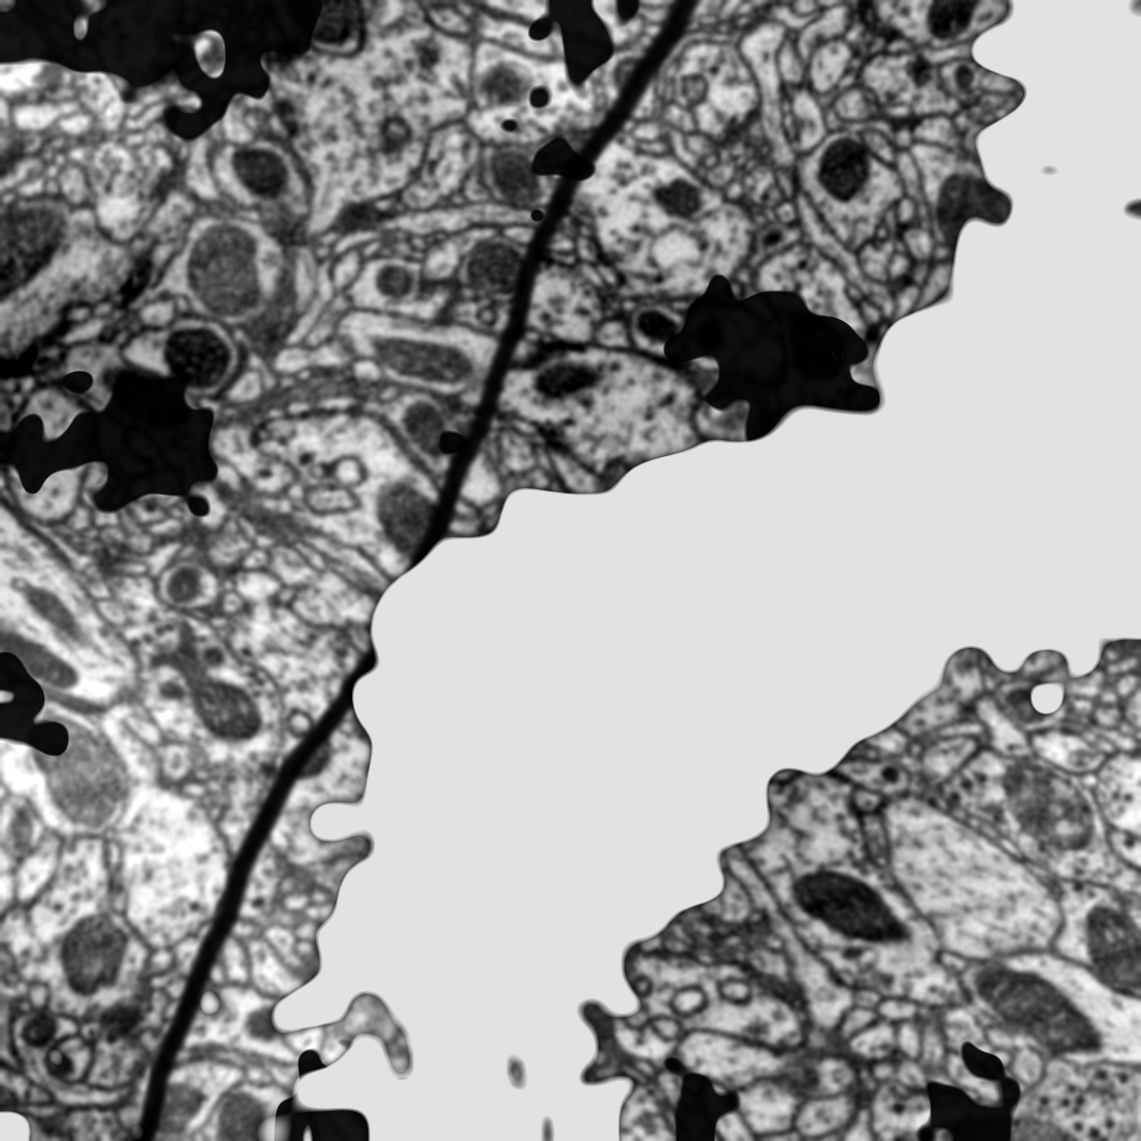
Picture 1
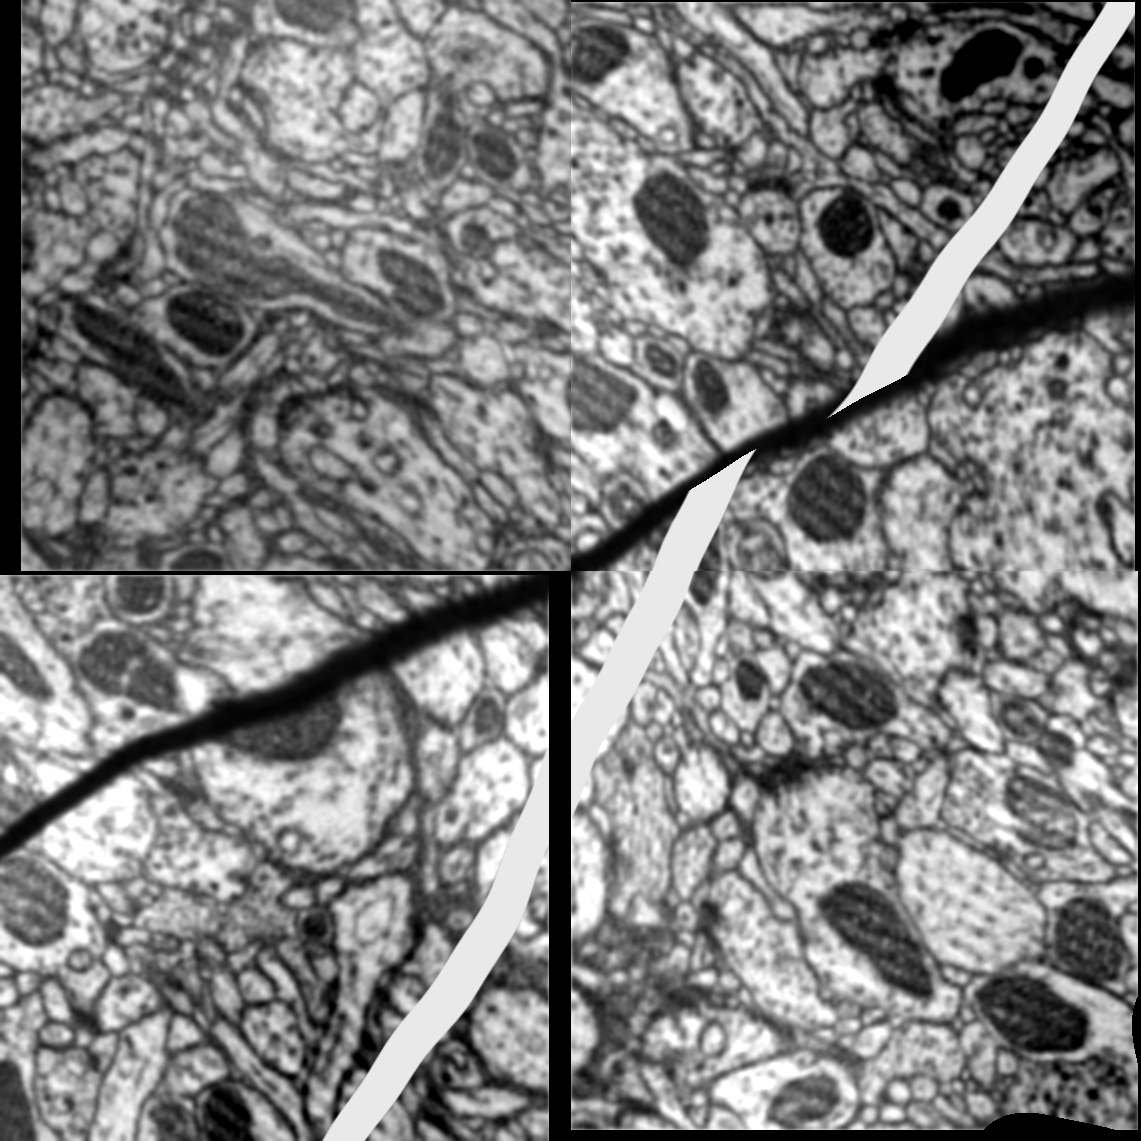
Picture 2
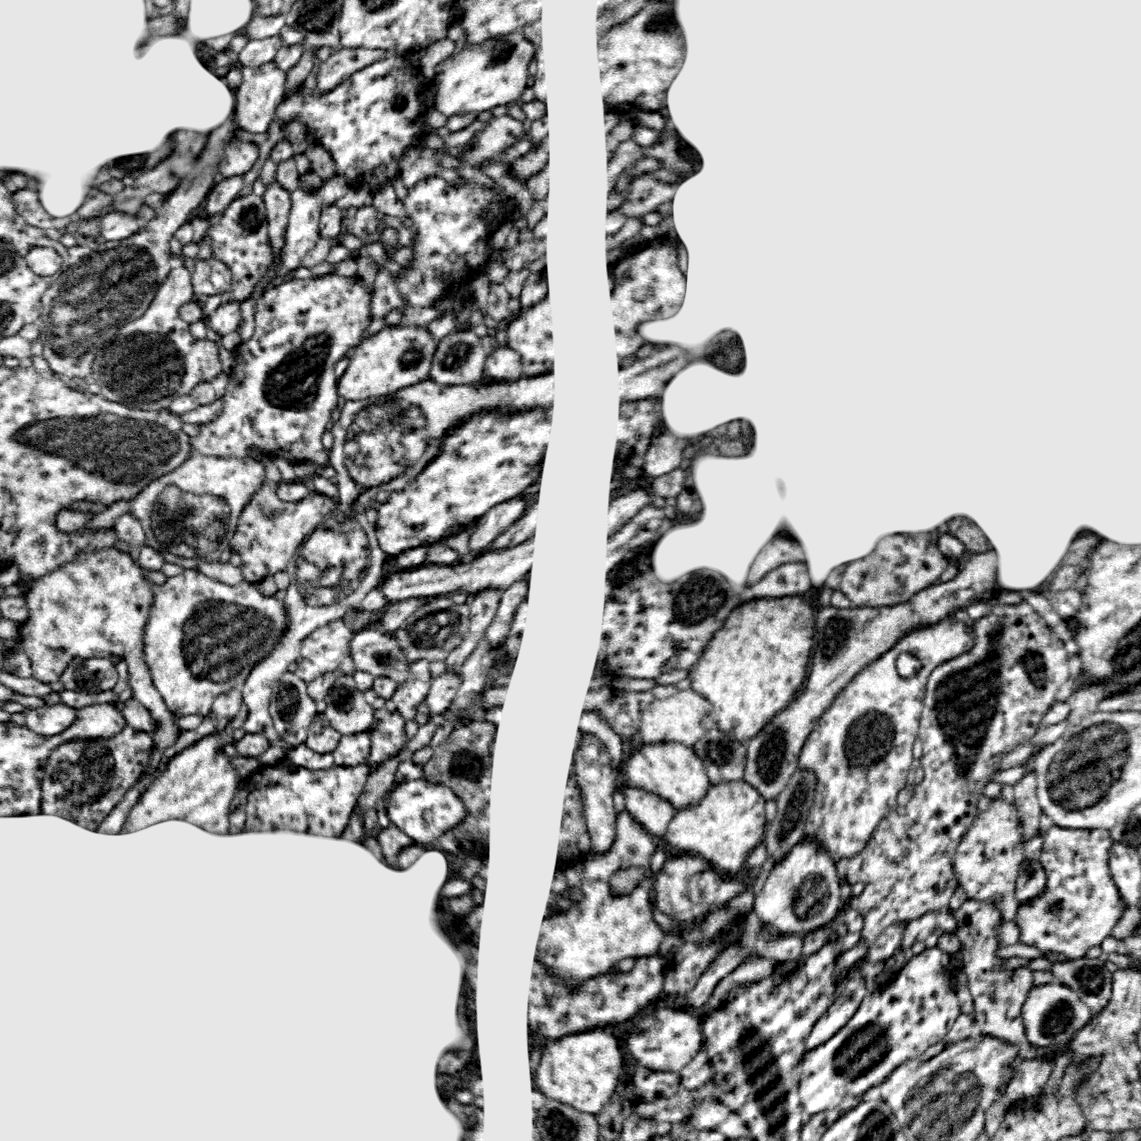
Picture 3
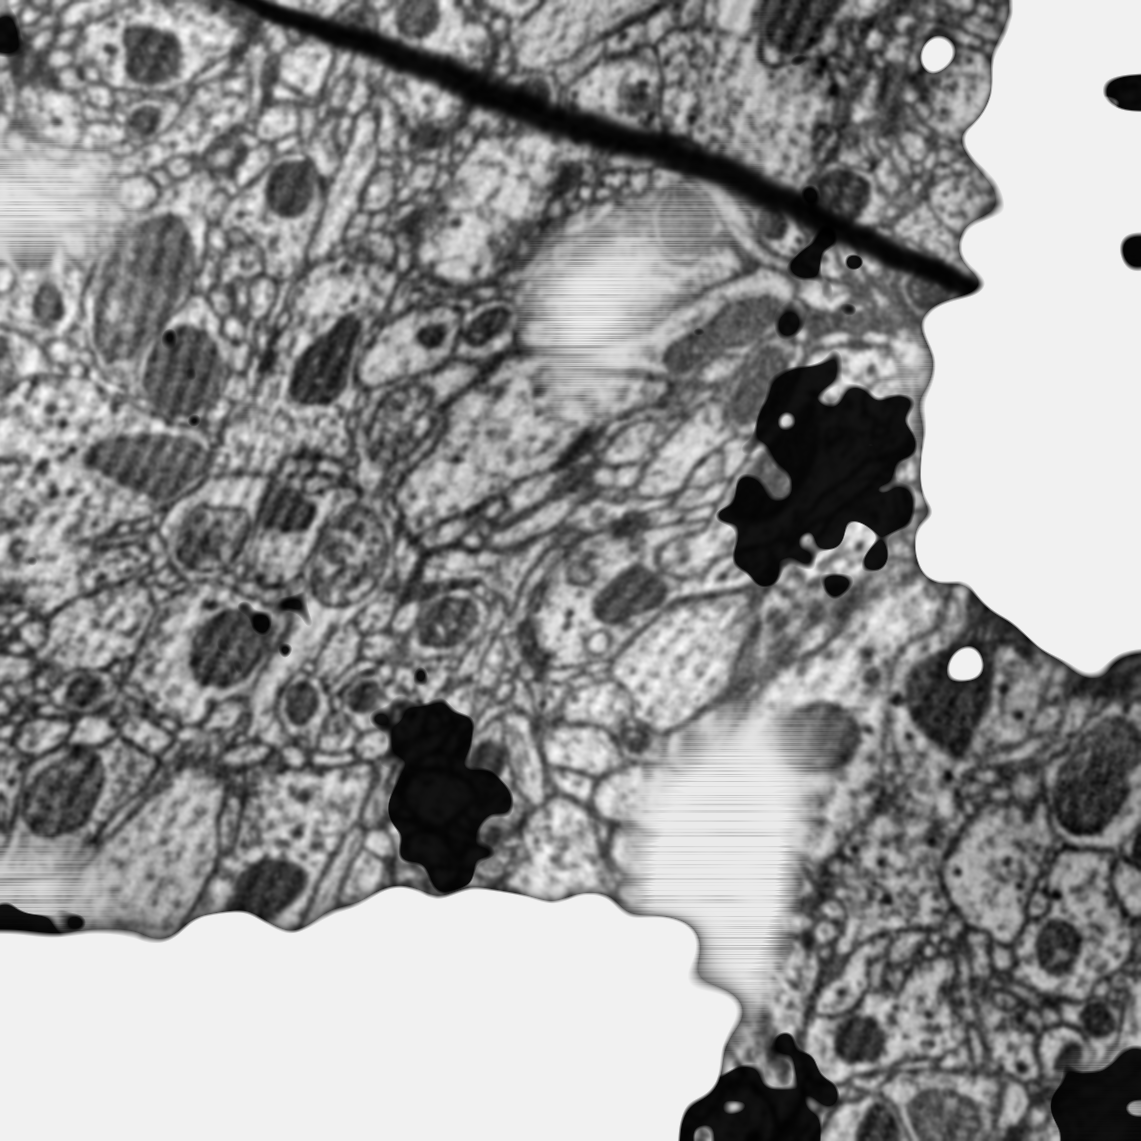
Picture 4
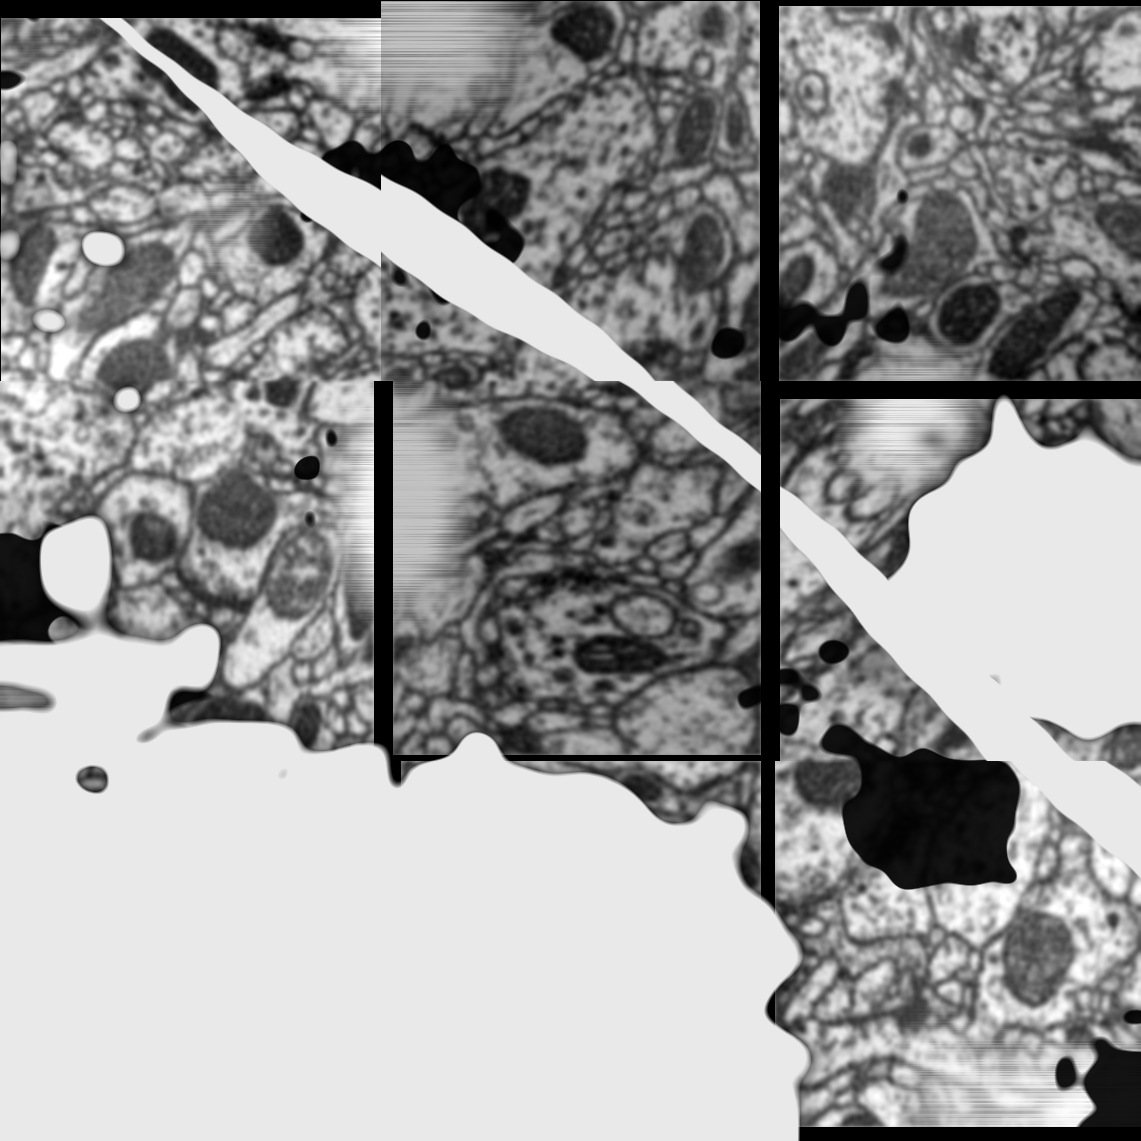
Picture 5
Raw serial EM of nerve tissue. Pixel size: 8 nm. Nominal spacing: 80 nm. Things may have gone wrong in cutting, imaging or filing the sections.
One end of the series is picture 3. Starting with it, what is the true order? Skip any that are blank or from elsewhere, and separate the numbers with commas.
3, 4, 1, 5, 2

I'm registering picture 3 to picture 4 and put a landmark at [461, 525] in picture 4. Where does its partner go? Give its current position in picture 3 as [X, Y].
[444, 542]

